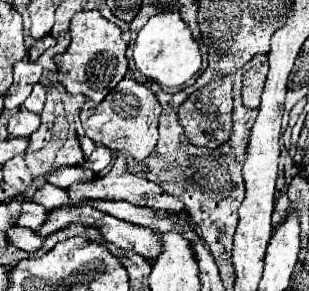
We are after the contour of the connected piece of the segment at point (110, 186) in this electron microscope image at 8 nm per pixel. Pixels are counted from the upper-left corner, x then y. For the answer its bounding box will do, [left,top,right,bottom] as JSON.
[68,155,184,213]

